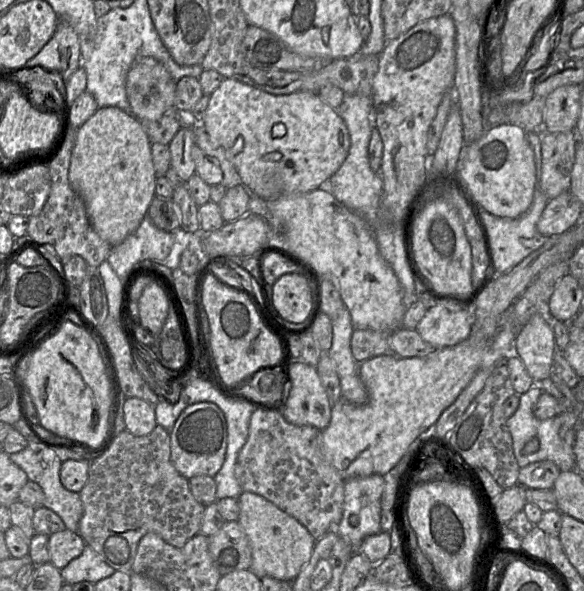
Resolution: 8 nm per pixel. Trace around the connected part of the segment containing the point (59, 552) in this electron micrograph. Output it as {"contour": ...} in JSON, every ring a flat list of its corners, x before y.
{"contour":[[67,528,56,532,49,536,50,562,61,570,82,554,85,545,79,532]]}

